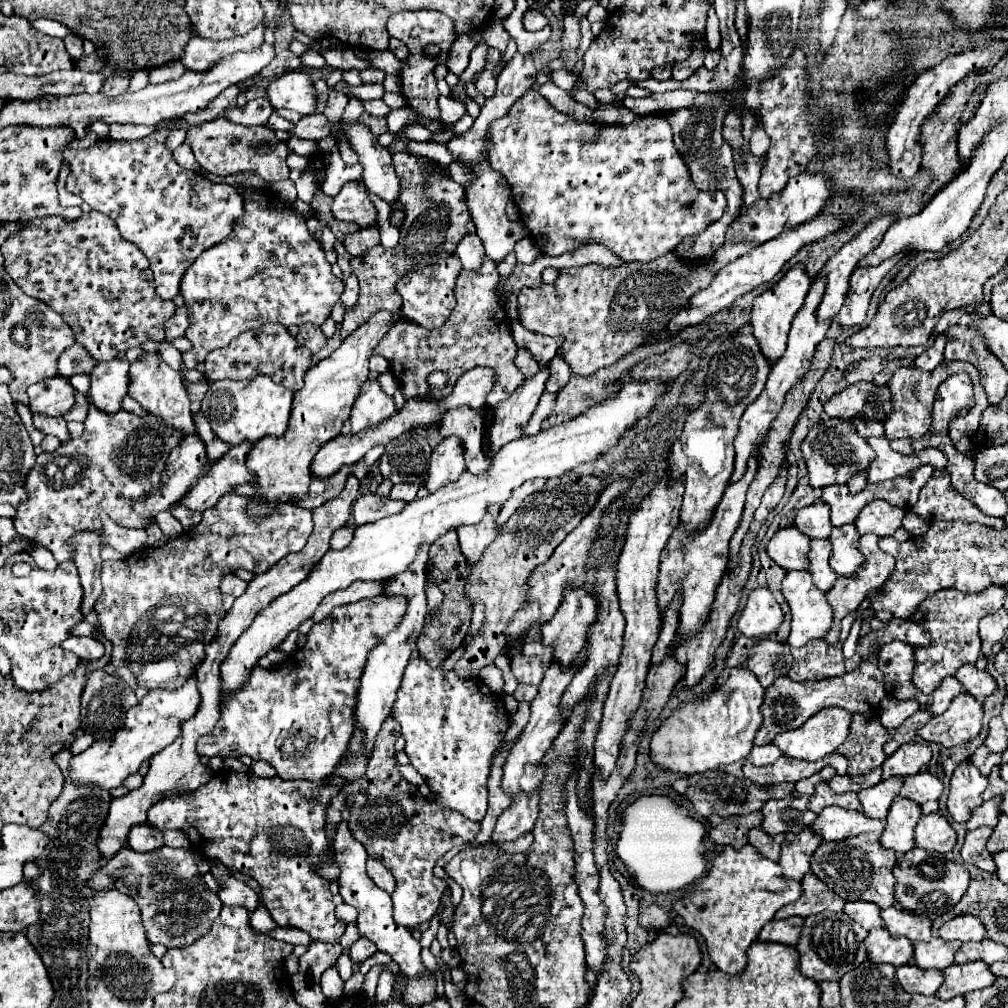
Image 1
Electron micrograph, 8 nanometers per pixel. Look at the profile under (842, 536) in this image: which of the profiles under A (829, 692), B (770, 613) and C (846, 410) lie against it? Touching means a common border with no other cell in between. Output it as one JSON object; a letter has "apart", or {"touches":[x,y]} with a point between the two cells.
{"A":"apart","B":"apart","C":"apart"}

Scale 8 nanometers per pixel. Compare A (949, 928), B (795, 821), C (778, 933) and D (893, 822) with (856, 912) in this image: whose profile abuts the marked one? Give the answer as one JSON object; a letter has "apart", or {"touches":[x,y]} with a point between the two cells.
{"A":"apart","B":"apart","C":"apart","D":"apart"}

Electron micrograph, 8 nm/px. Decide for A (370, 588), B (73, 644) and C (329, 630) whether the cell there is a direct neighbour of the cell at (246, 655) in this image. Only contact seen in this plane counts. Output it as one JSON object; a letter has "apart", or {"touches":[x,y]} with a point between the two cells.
{"A":{"touches":[342,588]},"B":"apart","C":{"touches":[245,682]}}

